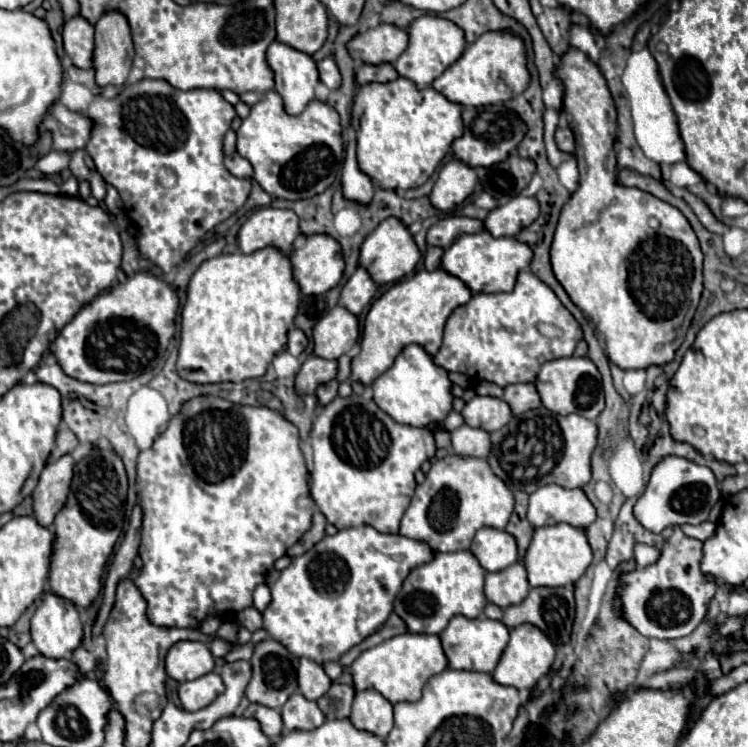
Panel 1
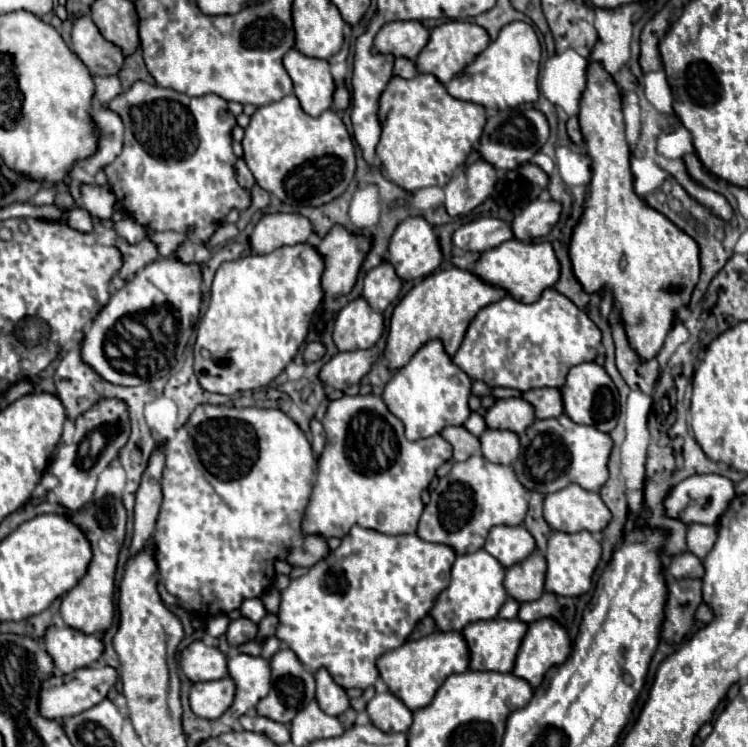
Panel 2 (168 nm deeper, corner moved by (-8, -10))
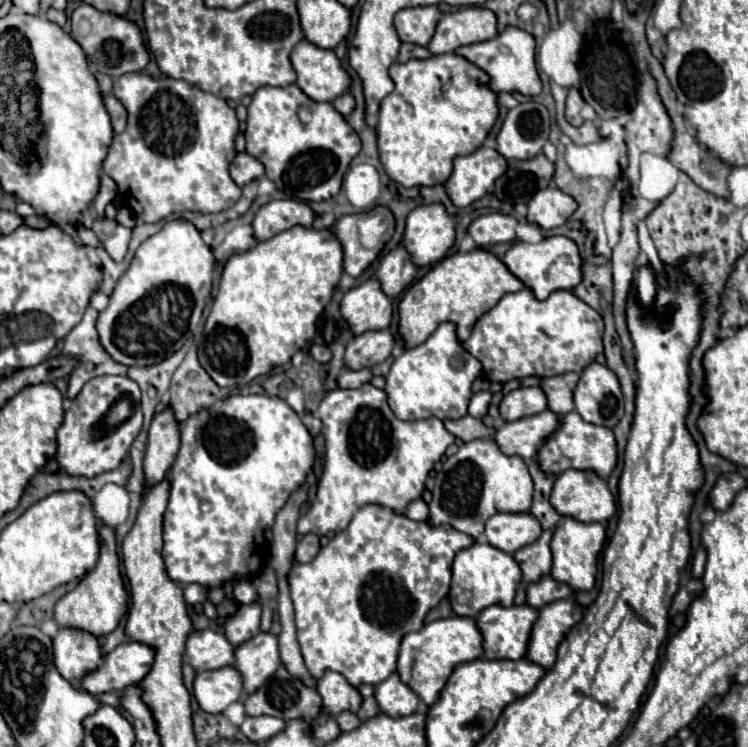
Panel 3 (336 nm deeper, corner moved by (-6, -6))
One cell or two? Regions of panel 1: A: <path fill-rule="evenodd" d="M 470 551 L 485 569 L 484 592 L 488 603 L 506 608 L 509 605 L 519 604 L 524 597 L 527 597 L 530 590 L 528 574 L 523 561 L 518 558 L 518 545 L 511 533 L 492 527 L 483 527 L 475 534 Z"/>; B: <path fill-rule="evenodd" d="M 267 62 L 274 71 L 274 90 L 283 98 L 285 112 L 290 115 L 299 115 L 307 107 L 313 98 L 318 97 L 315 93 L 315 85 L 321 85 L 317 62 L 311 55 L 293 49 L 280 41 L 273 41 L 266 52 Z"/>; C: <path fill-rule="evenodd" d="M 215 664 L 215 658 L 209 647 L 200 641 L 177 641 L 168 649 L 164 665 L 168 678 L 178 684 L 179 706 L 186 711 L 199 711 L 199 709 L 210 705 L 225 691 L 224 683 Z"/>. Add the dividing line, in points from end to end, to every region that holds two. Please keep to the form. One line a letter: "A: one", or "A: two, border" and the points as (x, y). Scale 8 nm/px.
A: two, border (520, 560), (498, 571), (486, 572)
B: one
C: two, border (216, 670), (207, 672), (192, 680), (184, 680), (178, 684)

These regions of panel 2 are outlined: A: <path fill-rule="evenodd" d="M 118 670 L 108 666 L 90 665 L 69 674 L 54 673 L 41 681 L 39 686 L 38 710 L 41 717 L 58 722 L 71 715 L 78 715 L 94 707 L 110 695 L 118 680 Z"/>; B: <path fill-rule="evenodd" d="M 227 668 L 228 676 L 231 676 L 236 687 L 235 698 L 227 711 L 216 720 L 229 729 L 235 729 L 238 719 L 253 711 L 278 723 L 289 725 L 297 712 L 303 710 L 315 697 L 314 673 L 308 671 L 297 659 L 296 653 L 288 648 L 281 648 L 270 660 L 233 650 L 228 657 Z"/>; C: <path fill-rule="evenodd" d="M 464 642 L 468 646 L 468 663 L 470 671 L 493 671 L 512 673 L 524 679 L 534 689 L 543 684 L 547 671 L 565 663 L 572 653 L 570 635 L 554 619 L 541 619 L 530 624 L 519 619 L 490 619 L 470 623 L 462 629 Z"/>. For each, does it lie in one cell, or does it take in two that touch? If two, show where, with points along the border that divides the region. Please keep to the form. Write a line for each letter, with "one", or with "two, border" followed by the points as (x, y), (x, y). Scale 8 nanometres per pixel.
A: one
B: two, border (269, 660), (270, 687), (268, 692), (255, 705), (254, 711)
C: two, border (528, 624), (516, 652), (512, 671)

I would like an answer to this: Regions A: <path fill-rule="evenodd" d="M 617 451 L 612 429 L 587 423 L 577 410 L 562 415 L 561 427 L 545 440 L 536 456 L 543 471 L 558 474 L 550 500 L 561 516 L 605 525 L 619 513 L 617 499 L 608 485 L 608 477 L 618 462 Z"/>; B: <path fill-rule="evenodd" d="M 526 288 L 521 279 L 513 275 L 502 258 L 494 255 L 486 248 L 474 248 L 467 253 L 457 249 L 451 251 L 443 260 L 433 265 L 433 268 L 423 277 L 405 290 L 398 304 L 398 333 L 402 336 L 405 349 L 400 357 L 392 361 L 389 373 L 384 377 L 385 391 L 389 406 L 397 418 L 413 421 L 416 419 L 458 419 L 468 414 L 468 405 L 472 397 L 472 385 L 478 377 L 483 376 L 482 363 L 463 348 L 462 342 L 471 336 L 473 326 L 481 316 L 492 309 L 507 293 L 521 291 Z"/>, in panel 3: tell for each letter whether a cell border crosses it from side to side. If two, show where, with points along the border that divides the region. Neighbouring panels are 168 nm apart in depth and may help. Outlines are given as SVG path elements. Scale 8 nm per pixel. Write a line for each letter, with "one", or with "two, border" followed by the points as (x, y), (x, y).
A: two, border (558, 474), (568, 468), (579, 468), (594, 470), (607, 478)
B: two, border (461, 342), (456, 336), (454, 324), (446, 320), (423, 342), (405, 347)

